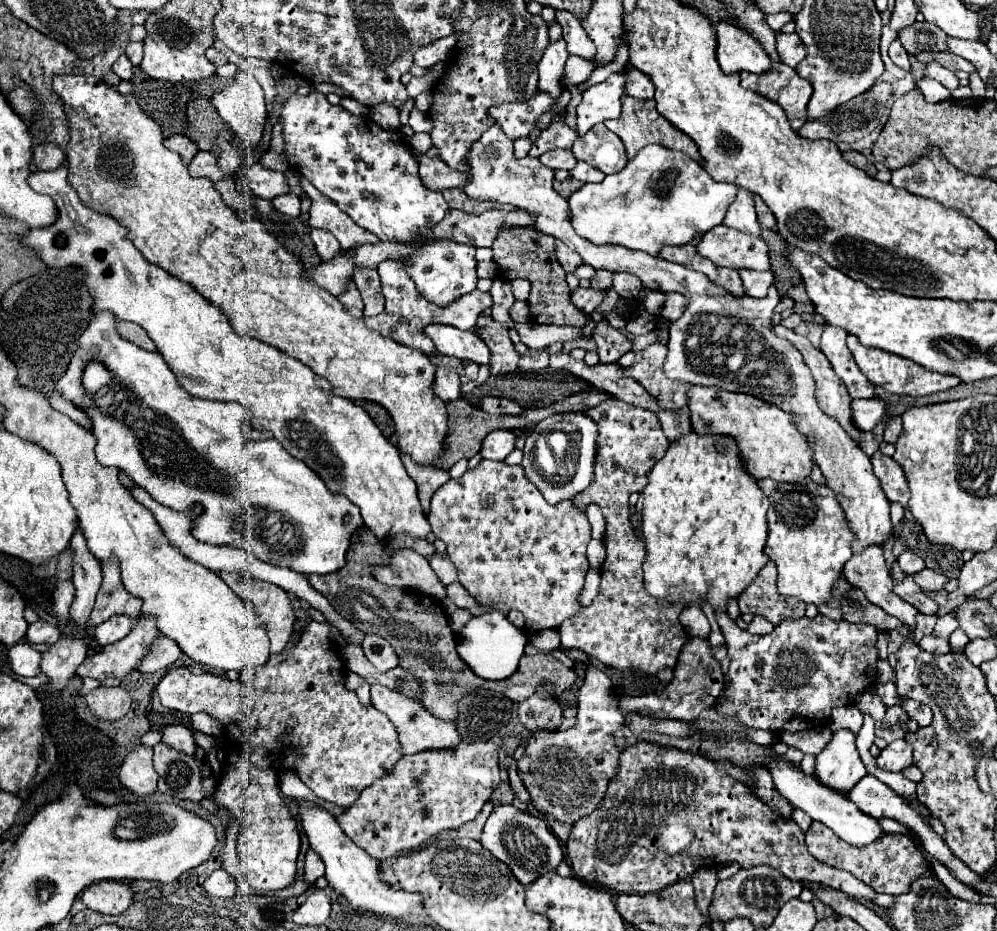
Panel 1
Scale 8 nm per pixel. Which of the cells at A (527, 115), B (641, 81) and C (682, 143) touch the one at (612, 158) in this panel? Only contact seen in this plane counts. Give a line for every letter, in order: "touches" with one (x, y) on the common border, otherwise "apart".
A: apart
B: apart
C: touches (617, 138)

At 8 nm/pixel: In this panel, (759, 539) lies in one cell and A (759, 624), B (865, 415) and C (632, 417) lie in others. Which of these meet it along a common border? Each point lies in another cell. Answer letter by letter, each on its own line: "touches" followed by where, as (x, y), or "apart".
A: apart
B: apart
C: touches (644, 583)

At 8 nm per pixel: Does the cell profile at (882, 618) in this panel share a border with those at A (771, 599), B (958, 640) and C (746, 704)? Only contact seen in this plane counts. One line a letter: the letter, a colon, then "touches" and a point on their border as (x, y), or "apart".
A: apart
B: apart
C: touches (862, 623)

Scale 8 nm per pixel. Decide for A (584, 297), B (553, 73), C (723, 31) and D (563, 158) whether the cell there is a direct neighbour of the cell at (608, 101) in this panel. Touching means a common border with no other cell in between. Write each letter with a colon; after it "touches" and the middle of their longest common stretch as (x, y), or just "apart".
A: apart
B: apart
C: apart
D: apart

